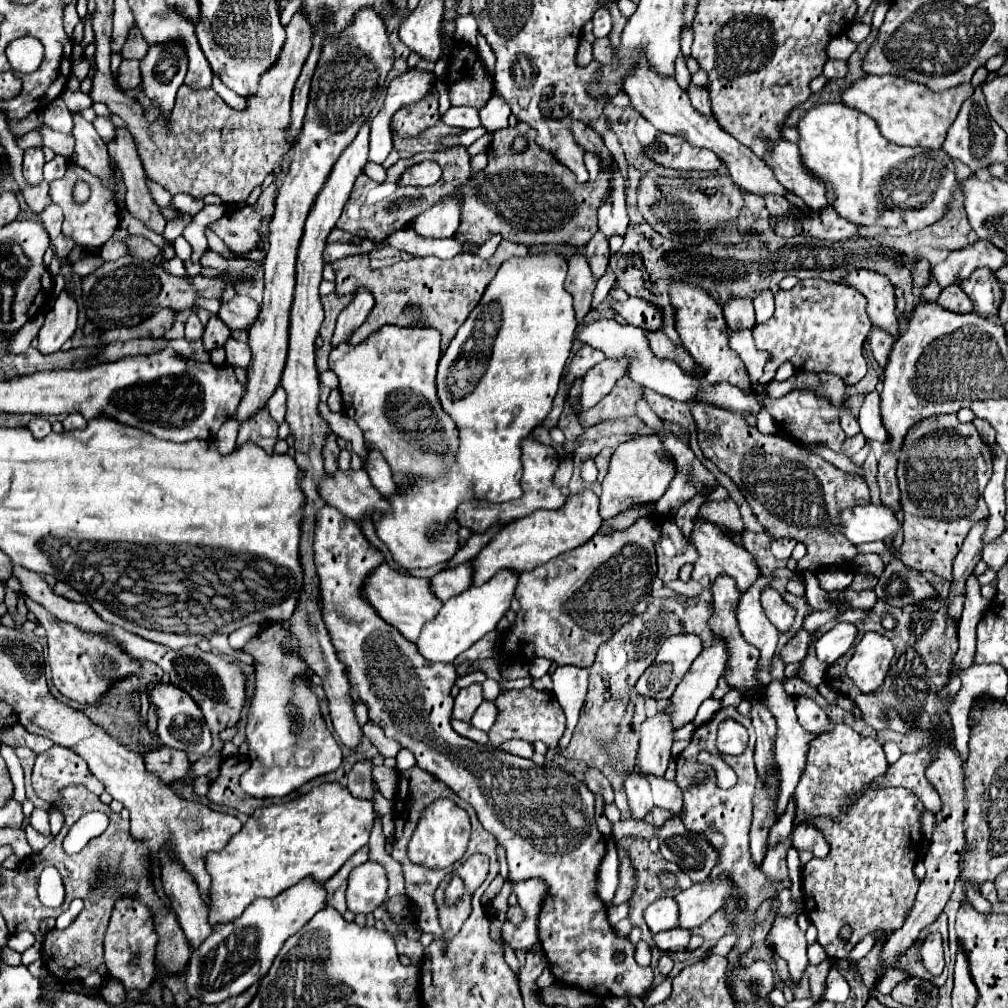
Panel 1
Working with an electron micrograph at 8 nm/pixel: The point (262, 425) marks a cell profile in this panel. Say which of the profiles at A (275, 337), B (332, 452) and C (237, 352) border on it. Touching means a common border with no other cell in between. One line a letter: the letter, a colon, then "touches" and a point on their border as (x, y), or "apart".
A: touches (252, 414)
B: apart
C: apart

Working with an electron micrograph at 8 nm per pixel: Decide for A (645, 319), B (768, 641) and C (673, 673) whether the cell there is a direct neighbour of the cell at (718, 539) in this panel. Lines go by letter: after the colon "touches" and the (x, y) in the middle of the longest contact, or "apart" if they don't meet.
A: apart
B: touches (753, 583)
C: apart

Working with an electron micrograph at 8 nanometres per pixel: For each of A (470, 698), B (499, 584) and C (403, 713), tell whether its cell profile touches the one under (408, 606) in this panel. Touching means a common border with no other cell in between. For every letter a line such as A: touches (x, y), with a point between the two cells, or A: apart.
A: apart
B: touches (427, 621)
C: touches (377, 613)

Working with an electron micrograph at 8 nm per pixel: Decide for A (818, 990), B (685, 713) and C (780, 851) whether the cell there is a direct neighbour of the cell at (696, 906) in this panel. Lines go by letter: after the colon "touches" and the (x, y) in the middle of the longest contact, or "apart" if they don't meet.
A: apart
B: apart
C: apart

